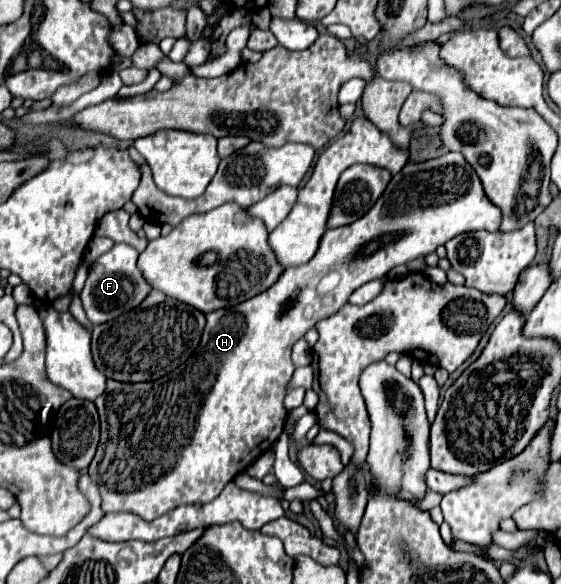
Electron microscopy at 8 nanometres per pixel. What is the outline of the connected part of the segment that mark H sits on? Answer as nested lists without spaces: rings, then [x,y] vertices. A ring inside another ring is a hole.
[[[448,152],[444,156],[438,156],[434,160],[426,160],[426,162],[412,162],[408,160],[406,166],[392,176],[390,184],[386,186],[384,194],[378,198],[378,202],[362,216],[358,218],[356,222],[348,224],[348,226],[342,226],[342,228],[334,228],[334,230],[326,230],[322,240],[320,240],[320,246],[314,254],[314,258],[306,264],[300,264],[300,266],[290,266],[286,268],[280,278],[264,292],[256,294],[254,298],[230,308],[230,310],[214,310],[214,312],[208,312],[206,314],[206,328],[204,328],[204,334],[202,334],[202,340],[200,340],[200,346],[198,350],[194,352],[194,358],[190,358],[184,366],[176,368],[168,380],[162,376],[160,380],[154,380],[154,382],[138,382],[138,384],[132,384],[132,382],[116,382],[116,380],[106,380],[106,390],[104,394],[100,394],[96,398],[96,408],[98,408],[98,414],[100,414],[100,422],[102,422],[102,434],[100,434],[100,444],[98,444],[98,450],[96,450],[96,456],[94,460],[90,462],[88,466],[88,476],[90,480],[100,488],[100,494],[102,494],[102,510],[104,512],[132,512],[132,514],[138,514],[142,516],[144,520],[154,520],[178,506],[184,506],[184,504],[206,504],[206,502],[212,502],[220,492],[222,488],[232,482],[240,472],[244,472],[248,466],[252,466],[258,456],[262,456],[266,450],[272,448],[272,444],[278,440],[278,436],[283,432],[285,422],[287,419],[287,412],[284,408],[284,398],[286,396],[286,384],[294,372],[294,366],[292,366],[292,360],[290,360],[290,350],[292,346],[310,330],[314,328],[314,324],[322,318],[328,318],[332,316],[334,312],[338,312],[350,298],[350,294],[360,288],[362,284],[370,282],[370,280],[376,280],[384,274],[388,274],[388,270],[392,270],[394,266],[398,264],[408,264],[416,258],[422,258],[430,252],[434,252],[440,244],[446,244],[450,238],[462,234],[462,232],[472,232],[472,230],[488,230],[488,232],[496,232],[500,230],[500,224],[502,224],[502,210],[490,202],[490,198],[486,196],[484,188],[482,188],[482,182],[478,178],[478,174],[470,168],[470,164],[458,154],[458,152]]]

